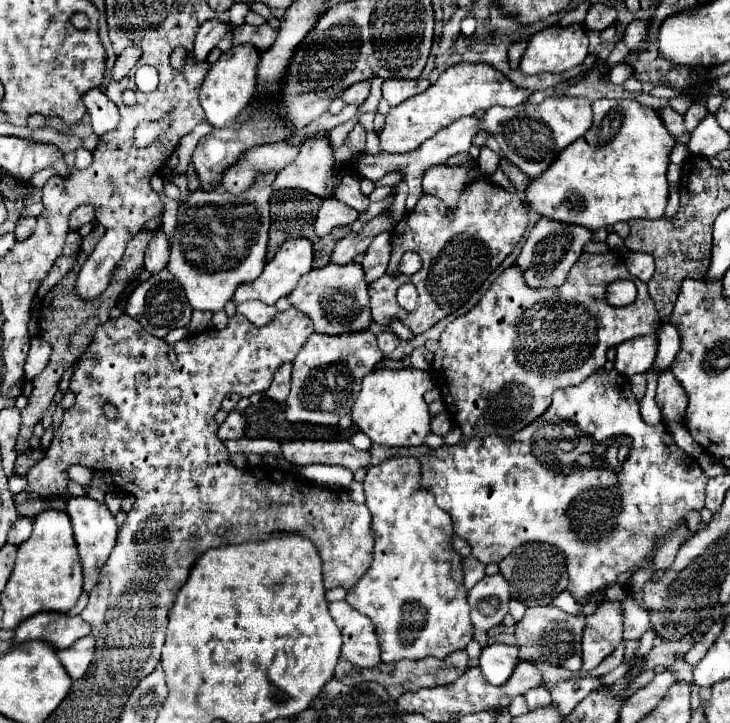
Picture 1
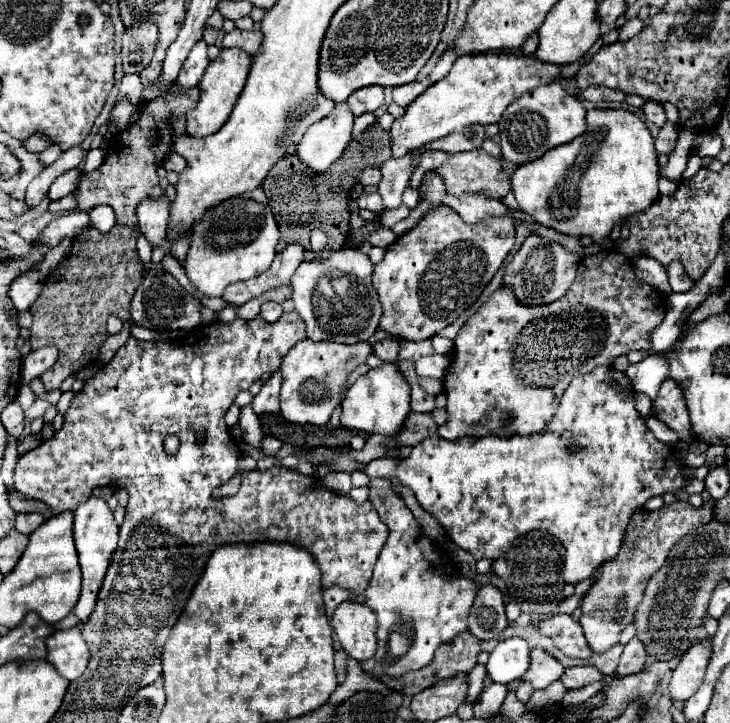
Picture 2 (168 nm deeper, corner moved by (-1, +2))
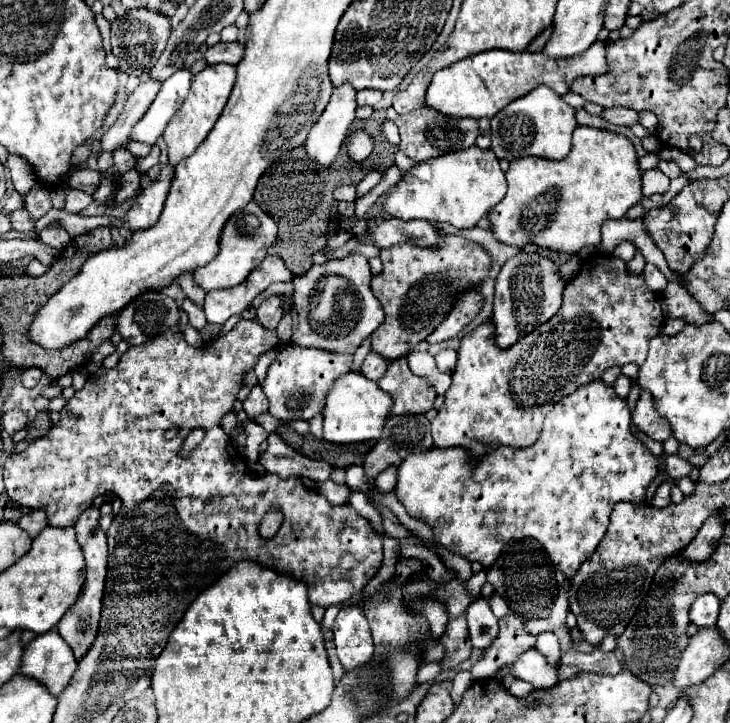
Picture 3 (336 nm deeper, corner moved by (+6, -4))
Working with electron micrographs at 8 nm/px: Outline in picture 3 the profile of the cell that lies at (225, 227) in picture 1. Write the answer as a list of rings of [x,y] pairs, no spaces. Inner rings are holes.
[[[249,202],[245,208],[237,210],[227,222],[221,232],[219,240],[219,254],[213,258],[207,266],[193,270],[193,280],[197,286],[201,286],[205,292],[217,290],[217,288],[233,288],[241,284],[253,268],[257,268],[263,258],[267,256],[269,246],[277,238],[277,224],[255,204]]]

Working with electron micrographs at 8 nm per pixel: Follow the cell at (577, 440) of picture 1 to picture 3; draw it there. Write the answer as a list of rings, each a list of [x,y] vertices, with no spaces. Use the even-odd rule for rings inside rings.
[[[595,380],[593,384],[583,384],[577,392],[565,396],[565,400],[553,406],[545,418],[539,440],[529,448],[513,450],[509,446],[499,446],[485,454],[481,462],[473,460],[469,450],[463,450],[461,446],[433,446],[425,452],[407,456],[397,468],[395,494],[413,518],[429,524],[441,546],[465,556],[469,562],[481,562],[489,568],[509,540],[529,536],[543,544],[557,572],[571,580],[605,536],[613,504],[645,502],[645,492],[655,476],[657,458],[633,436],[631,414],[625,398],[619,398],[613,386],[607,386],[603,380]]]

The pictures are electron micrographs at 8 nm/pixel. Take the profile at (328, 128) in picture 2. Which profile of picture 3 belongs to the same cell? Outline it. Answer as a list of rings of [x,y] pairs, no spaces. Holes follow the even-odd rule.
[[[349,84],[335,88],[325,112],[309,130],[303,146],[313,162],[321,166],[335,162],[345,138],[349,136],[349,126],[355,120],[355,110],[355,90]]]

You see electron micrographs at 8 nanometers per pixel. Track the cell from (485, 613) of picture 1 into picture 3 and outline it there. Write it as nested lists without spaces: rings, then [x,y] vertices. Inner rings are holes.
[[[485,598],[475,600],[467,608],[467,626],[469,626],[469,638],[475,648],[487,648],[493,644],[499,632],[499,620],[493,616],[489,602]]]

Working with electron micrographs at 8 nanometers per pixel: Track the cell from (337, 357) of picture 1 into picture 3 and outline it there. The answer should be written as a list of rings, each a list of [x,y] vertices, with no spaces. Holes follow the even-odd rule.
[[[283,344],[277,358],[267,370],[267,378],[261,384],[269,398],[269,414],[279,420],[311,420],[325,406],[325,396],[335,380],[351,370],[353,356],[337,356],[335,352],[321,352],[315,348],[297,348]]]

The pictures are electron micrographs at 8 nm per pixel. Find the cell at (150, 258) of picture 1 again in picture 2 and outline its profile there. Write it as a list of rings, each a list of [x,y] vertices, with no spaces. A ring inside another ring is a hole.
[[[162,196],[162,198],[146,198],[136,208],[138,228],[152,246],[166,240],[168,210],[170,210],[170,200],[166,196]]]

